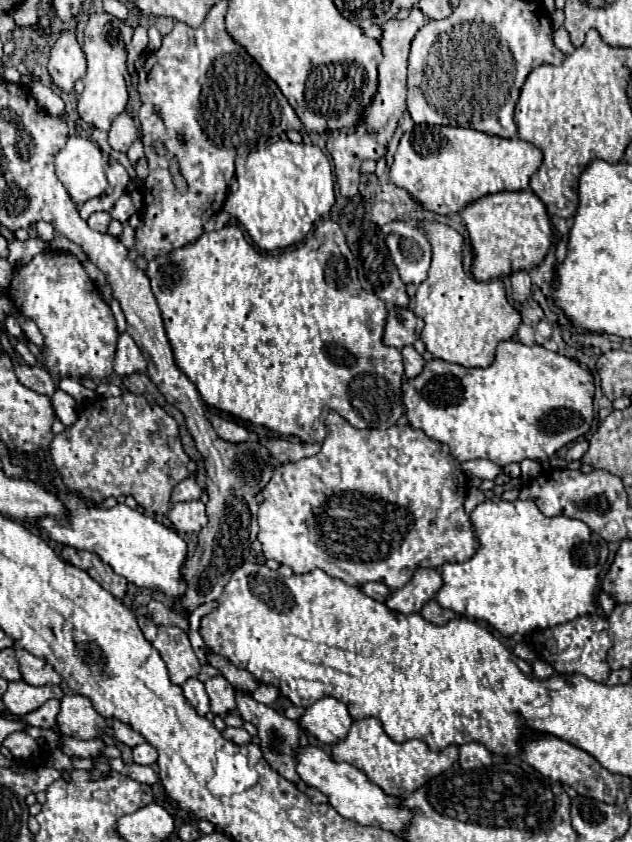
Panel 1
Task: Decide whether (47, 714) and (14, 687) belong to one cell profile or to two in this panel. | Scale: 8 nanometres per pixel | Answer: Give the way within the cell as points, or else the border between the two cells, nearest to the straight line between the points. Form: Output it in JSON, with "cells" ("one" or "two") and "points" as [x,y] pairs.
{"cells":"two","points":[[21,719],[25,714],[41,708],[47,700],[57,699],[60,701]]}

